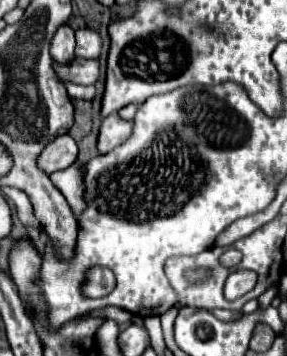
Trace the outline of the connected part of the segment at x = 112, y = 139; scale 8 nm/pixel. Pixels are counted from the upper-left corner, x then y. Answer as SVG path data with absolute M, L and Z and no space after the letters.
M117 114L103 118L99 136L97 136L99 154L107 154L113 148L117 148L121 142L125 142L125 138L129 138L129 134L131 134L131 128L133 128L133 122L121 120Z

